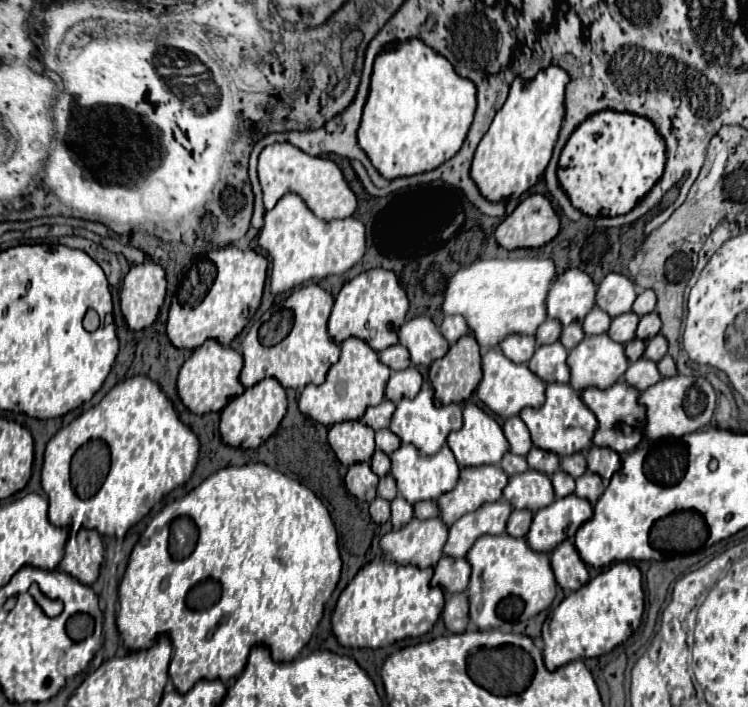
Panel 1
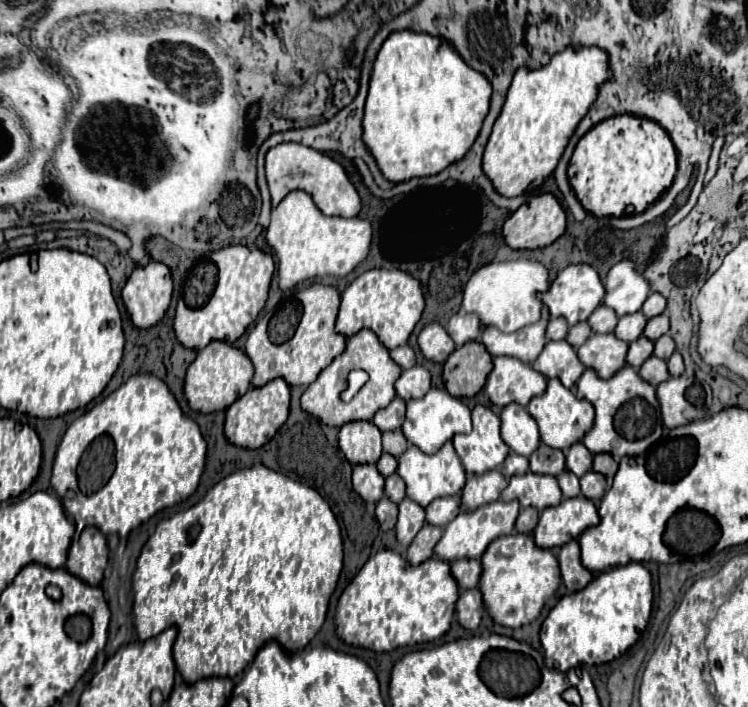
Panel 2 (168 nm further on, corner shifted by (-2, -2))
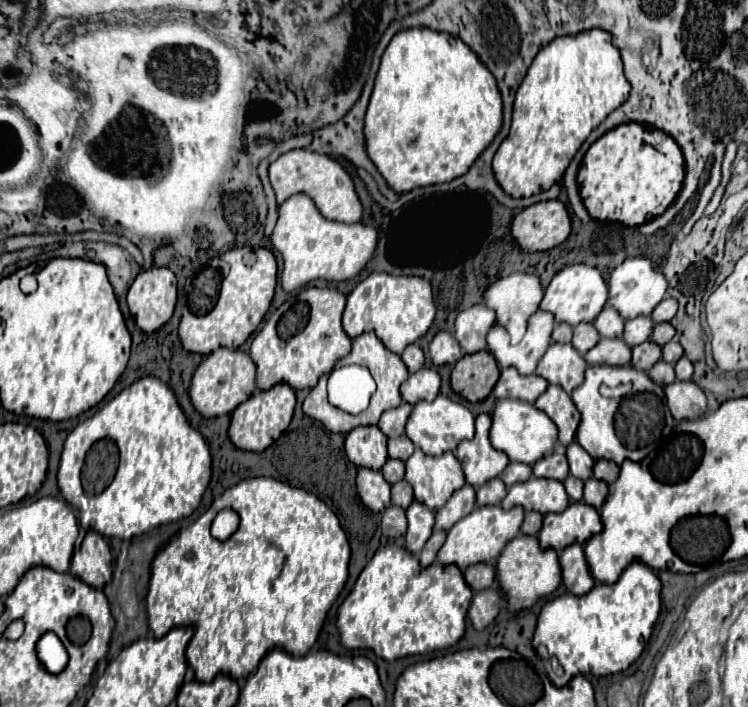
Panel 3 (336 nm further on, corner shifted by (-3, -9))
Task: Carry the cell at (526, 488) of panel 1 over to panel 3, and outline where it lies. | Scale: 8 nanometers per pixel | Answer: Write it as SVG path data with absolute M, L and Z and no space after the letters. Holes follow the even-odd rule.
M530 478L528 482L518 482L512 486L502 500L502 508L510 510L512 506L522 506L524 510L536 510L542 514L564 512L570 504L570 498L564 490L564 484L548 478Z

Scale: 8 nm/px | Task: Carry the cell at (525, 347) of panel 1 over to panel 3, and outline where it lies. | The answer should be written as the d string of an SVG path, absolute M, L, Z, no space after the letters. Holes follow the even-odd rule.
M538 310L528 320L524 338L518 344L510 344L510 336L504 330L504 326L496 324L488 332L488 350L492 352L500 368L514 366L520 374L532 374L540 358L552 344L552 338L550 338L552 328L554 328L552 314Z

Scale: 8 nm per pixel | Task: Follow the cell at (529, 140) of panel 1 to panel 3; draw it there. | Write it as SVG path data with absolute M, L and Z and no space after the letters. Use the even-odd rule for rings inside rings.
M592 28L576 36L554 38L528 68L516 92L510 134L494 156L492 168L502 190L512 198L528 198L560 182L588 134L628 100L630 90L610 32Z

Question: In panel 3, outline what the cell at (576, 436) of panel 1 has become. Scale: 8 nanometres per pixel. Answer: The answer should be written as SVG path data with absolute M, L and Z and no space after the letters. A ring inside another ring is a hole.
M548 386L546 392L538 396L536 406L556 422L558 440L562 446L568 446L574 440L580 422L580 412L576 410L570 394L566 394L562 386Z

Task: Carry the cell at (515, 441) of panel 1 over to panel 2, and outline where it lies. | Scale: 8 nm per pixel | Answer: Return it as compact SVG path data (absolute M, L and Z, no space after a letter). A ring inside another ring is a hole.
M517 403L507 405L501 413L501 437L517 455L523 457L529 457L541 443L535 419Z

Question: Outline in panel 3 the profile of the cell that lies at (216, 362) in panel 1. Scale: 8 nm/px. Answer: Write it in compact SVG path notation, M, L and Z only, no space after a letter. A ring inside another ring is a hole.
M218 348L212 354L208 354L196 368L190 386L190 400L204 418L230 414L236 406L240 406L252 396L252 392L256 390L254 378L256 378L256 364L248 354L244 354L242 350Z

